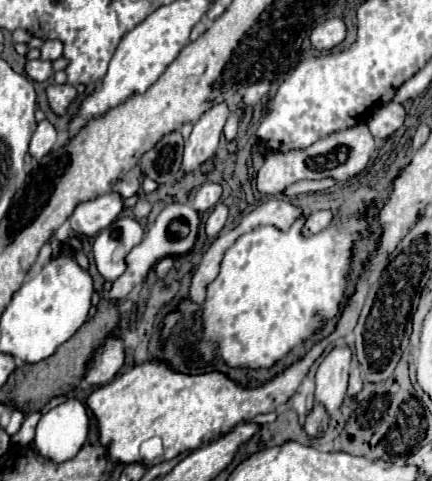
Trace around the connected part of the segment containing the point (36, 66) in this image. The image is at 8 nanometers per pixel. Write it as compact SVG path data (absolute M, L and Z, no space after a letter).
M29 60L25 66L29 78L33 78L35 82L45 82L49 78L53 78L53 62L51 60Z

